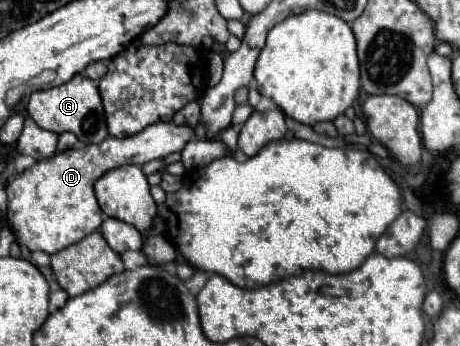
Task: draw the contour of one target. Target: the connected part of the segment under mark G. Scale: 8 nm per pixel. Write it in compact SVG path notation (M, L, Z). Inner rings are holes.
M77 74L73 80L61 86L33 92L27 102L27 112L43 130L51 130L57 134L73 132L83 144L99 144L107 136L107 122L97 84L83 74Z

